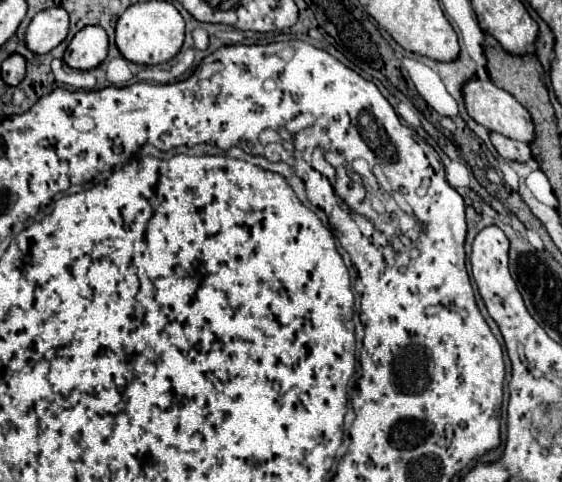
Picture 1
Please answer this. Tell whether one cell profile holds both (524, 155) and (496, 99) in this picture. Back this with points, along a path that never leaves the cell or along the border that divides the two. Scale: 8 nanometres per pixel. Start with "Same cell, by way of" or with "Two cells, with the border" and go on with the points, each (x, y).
Two cells, with the border (491, 133), (500, 133), (505, 137), (509, 137), (509, 139), (516, 139), (517, 141), (524, 142)

